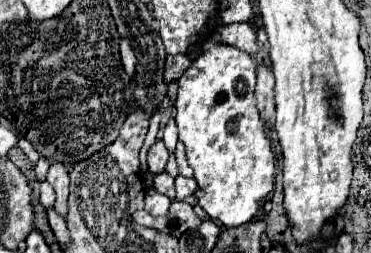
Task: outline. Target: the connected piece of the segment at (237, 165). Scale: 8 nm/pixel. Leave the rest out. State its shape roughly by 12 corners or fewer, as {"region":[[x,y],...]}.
{"region":[[208,40],[176,124],[228,228],[274,190],[254,58]]}

